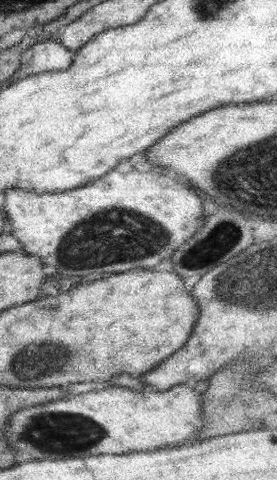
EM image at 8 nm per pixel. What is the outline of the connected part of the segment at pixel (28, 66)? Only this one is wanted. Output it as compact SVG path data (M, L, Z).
M46 38L30 46L20 56L21 76L40 72L59 72L71 67L74 53L68 51L57 38Z

